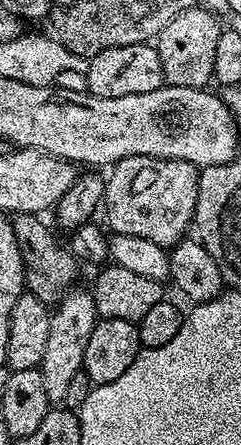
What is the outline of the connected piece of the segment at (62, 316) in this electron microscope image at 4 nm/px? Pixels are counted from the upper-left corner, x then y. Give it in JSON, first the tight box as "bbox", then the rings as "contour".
{"bbox":[38,289,97,404],"contour":[[[73,289],[55,304],[50,314],[50,337],[46,337],[46,353],[42,353],[42,361],[38,370],[46,381],[46,397],[49,404],[63,404],[66,397],[66,388],[84,366],[86,345],[90,342],[90,333],[94,333],[97,321],[96,306],[91,290]]]}

